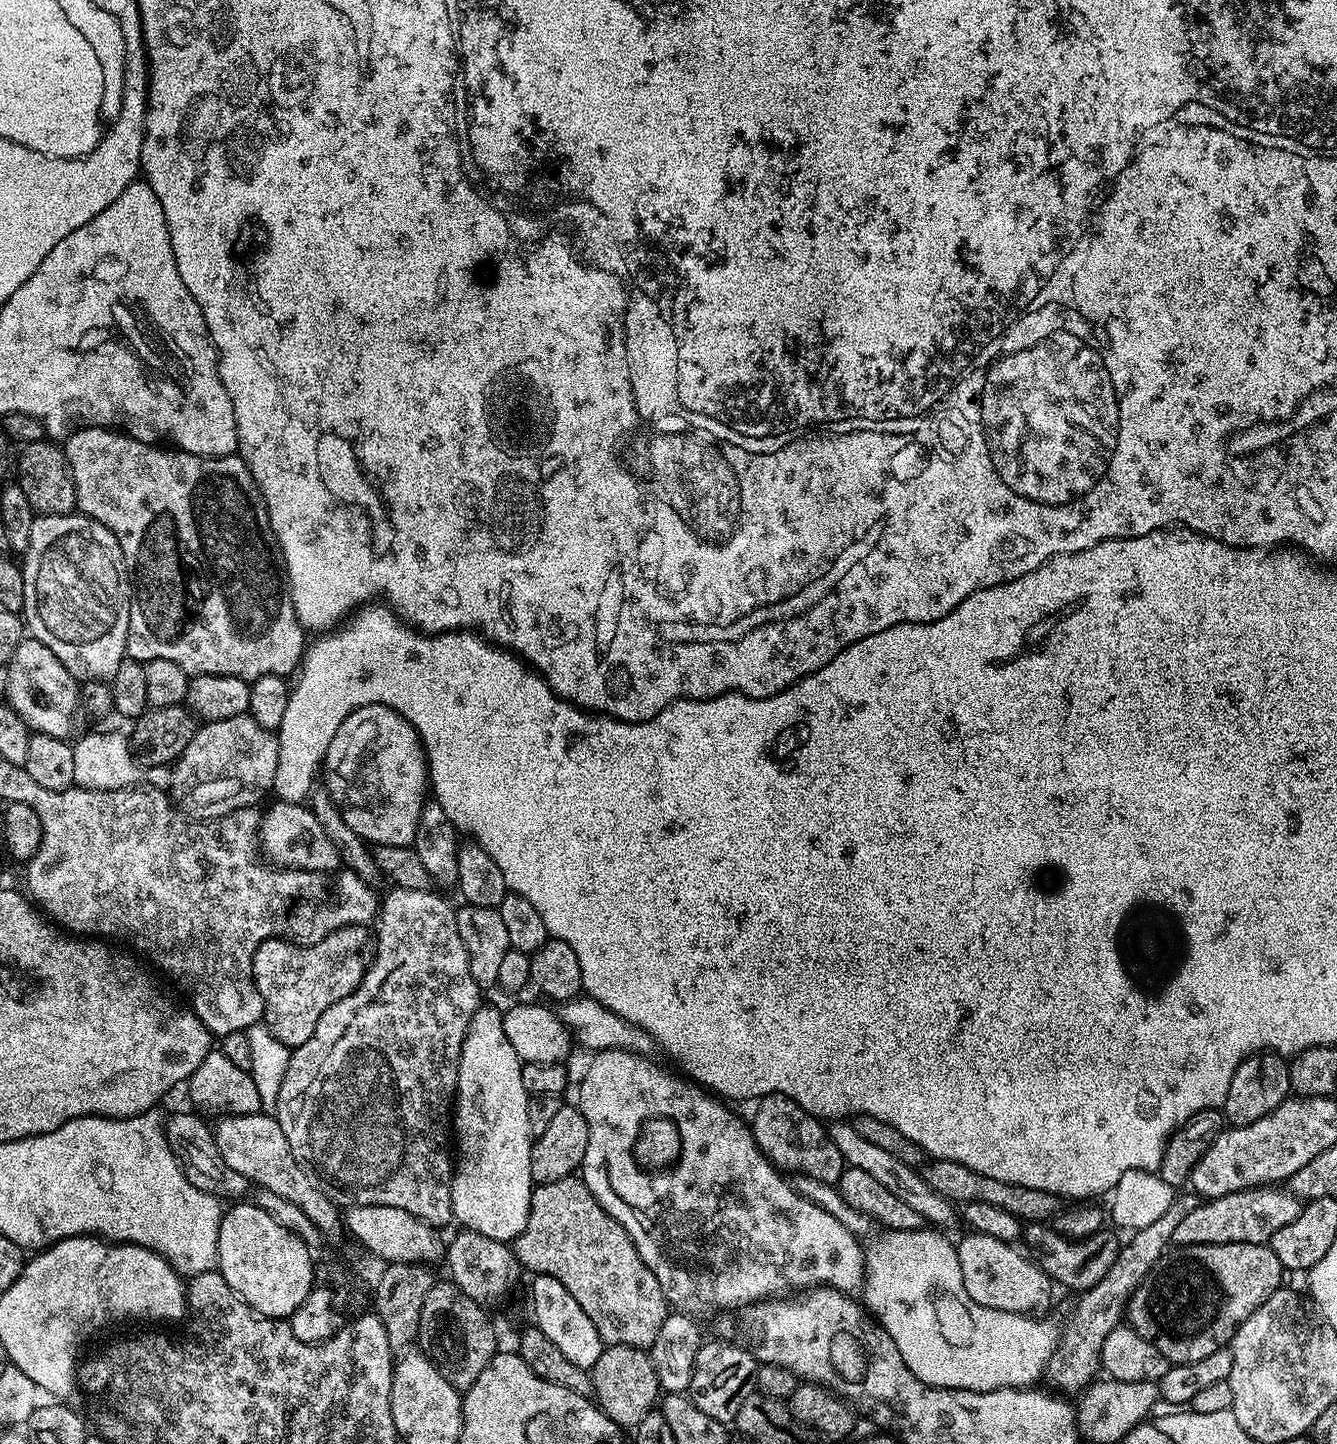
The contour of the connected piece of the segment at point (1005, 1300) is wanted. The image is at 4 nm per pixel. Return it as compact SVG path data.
M969 1231L967 1235L956 1244L958 1266L962 1266L966 1294L970 1294L978 1306L1023 1316L1047 1313L1044 1311L1052 1304L1054 1282L1040 1269L1035 1259L1029 1258L1023 1251L1020 1253L1016 1244L990 1238L990 1234Z

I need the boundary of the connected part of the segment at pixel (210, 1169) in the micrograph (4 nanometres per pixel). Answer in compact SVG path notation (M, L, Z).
M176 1112L172 1117L169 1115L164 1125L170 1150L176 1155L176 1160L186 1178L191 1184L198 1186L198 1190L223 1198L225 1201L228 1199L228 1202L236 1202L247 1197L244 1195L247 1194L248 1188L250 1189L250 1181L242 1178L242 1174L238 1174L238 1170L232 1169L222 1158L222 1154L218 1154L216 1133L210 1124L207 1124L209 1121L203 1115L192 1112Z

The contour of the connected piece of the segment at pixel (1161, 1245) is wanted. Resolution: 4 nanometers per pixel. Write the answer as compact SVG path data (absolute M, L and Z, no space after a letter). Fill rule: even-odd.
M1184 1194L1175 1197L1162 1218L1155 1219L1144 1229L1133 1231L1127 1237L1129 1240L1121 1247L1114 1266L1110 1266L1108 1273L1077 1299L1080 1301L1072 1312L1072 1318L1068 1325L1066 1323L1063 1325L1060 1342L1048 1360L1046 1381L1048 1380L1049 1389L1060 1394L1072 1394L1068 1392L1080 1394L1097 1379L1096 1371L1099 1373L1102 1368L1100 1363L1102 1342L1106 1342L1106 1337L1112 1330L1121 1327L1132 1292L1146 1278L1148 1271L1159 1262L1161 1256L1169 1251L1178 1222L1182 1222L1182 1218L1190 1214L1190 1210L1194 1210L1202 1203L1201 1197L1195 1194L1182 1195Z

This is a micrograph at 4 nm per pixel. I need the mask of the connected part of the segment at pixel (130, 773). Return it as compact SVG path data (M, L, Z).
M88 732L72 744L74 750L74 785L94 790L118 790L144 786L167 789L172 782L171 767L141 764L132 750L129 737L120 732Z

